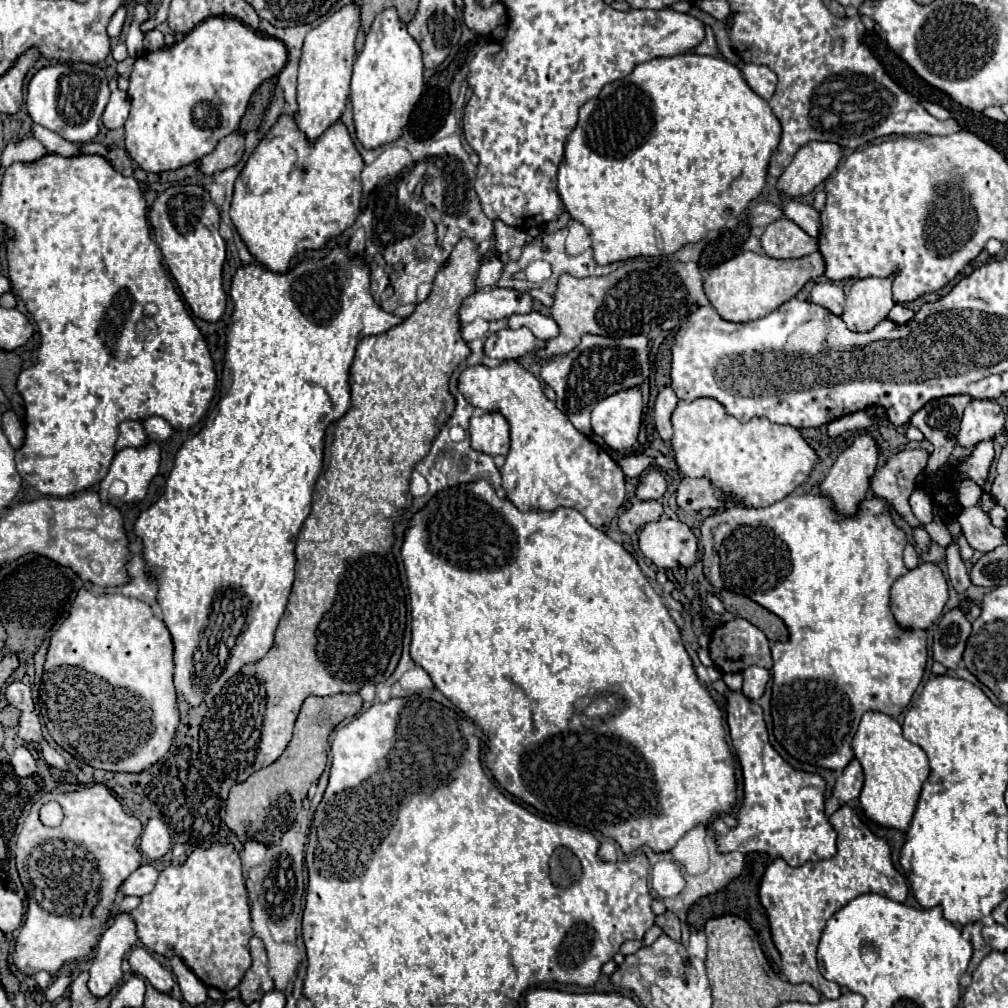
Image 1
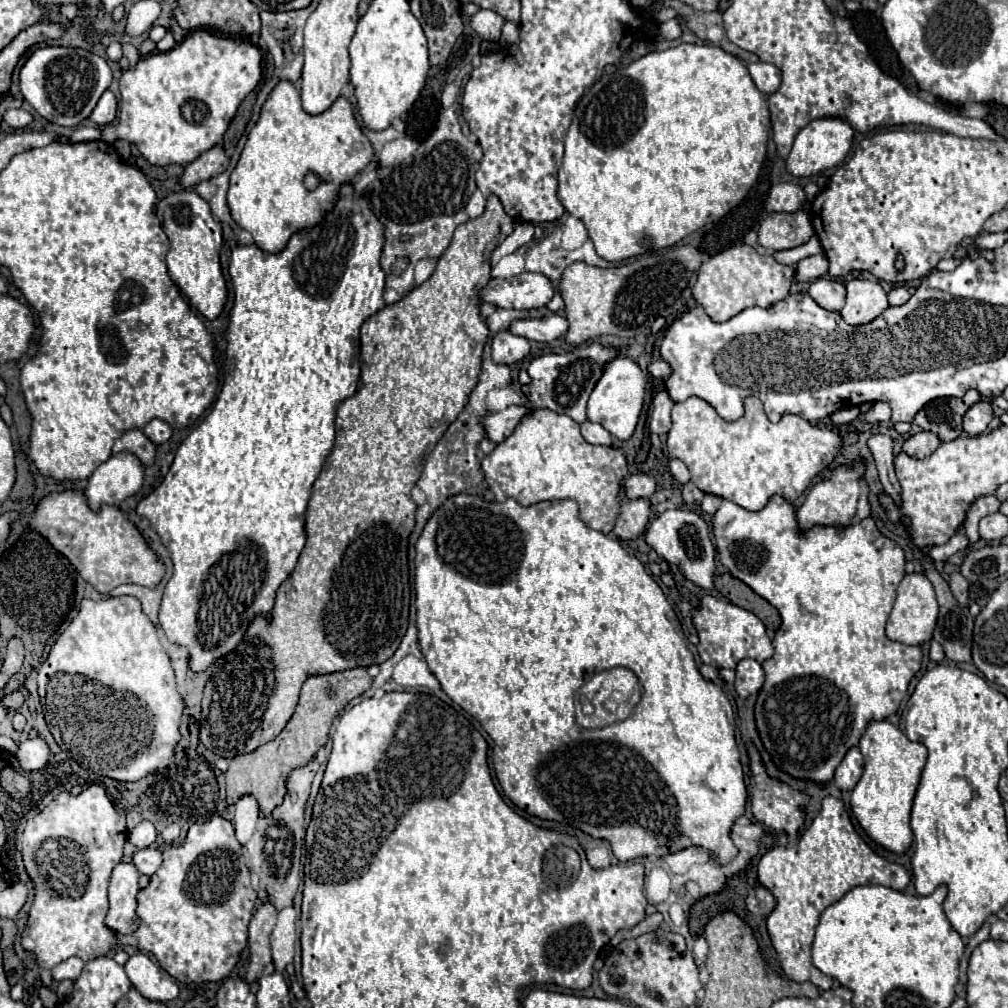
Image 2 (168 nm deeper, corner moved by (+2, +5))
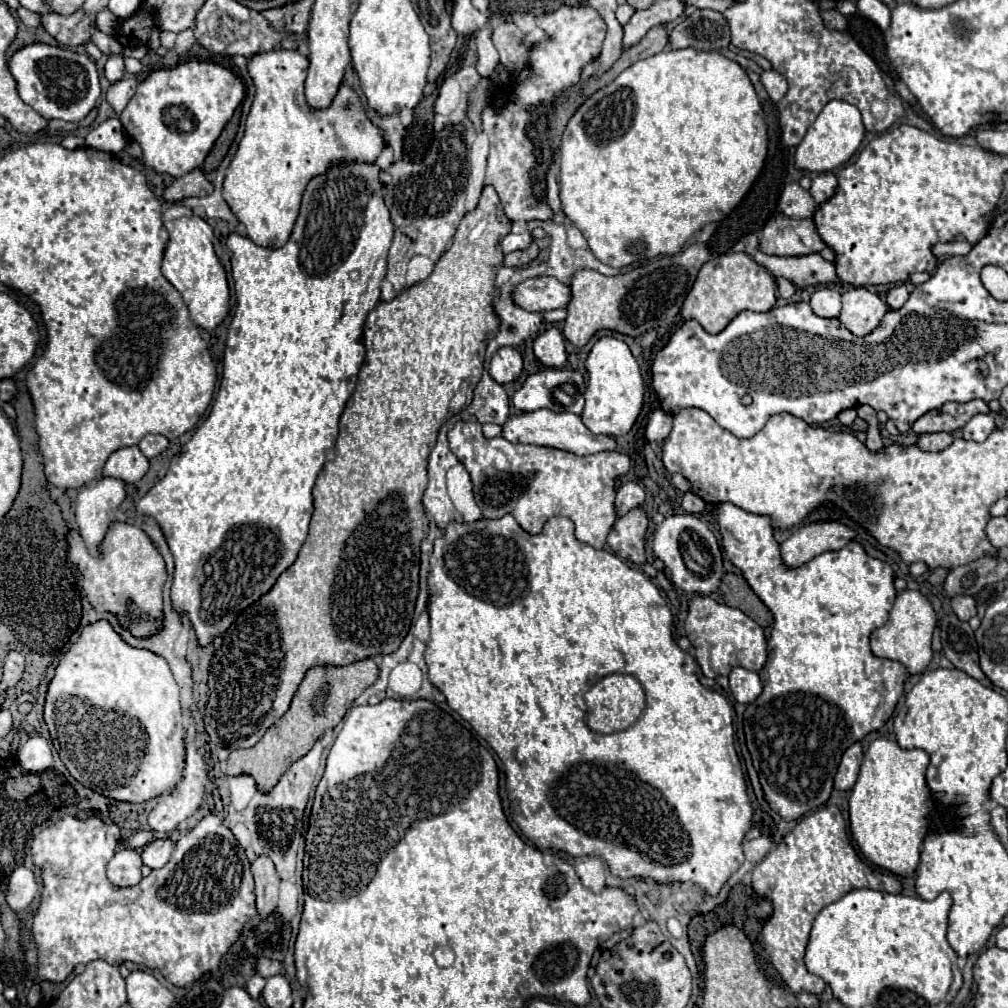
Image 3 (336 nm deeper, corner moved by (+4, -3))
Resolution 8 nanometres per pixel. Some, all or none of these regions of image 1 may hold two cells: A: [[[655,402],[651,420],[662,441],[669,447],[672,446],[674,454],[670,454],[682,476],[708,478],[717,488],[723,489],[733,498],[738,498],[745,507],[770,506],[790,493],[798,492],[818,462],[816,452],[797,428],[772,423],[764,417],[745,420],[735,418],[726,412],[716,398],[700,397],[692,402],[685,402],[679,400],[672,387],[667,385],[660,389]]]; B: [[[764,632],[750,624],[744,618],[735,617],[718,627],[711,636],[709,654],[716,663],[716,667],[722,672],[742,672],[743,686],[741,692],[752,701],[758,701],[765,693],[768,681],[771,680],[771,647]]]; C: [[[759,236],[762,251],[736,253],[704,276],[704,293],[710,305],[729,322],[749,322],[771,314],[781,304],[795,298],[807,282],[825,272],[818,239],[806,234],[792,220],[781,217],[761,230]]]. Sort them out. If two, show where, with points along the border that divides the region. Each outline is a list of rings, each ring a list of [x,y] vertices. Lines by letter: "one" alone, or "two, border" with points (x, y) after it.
A: two, border (679, 400), (670, 416), (672, 434), (668, 444)
B: two, border (769, 670), (754, 664), (748, 665), (742, 672)
C: two, border (761, 251), (777, 258), (800, 257), (813, 251), (818, 251)

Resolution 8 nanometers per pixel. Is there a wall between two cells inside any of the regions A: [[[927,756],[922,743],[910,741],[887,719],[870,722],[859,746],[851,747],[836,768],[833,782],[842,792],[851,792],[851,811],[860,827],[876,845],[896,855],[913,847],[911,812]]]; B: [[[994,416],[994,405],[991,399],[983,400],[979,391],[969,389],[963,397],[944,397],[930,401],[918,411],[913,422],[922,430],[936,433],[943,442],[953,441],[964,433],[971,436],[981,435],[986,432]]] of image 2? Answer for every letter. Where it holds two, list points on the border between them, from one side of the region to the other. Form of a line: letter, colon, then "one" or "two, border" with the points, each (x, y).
A: two, border (859, 746), (858, 748), (863, 757), (863, 770), (851, 792)
B: two, border (982, 400), (978, 400), (963, 415), (962, 430), (964, 432)

